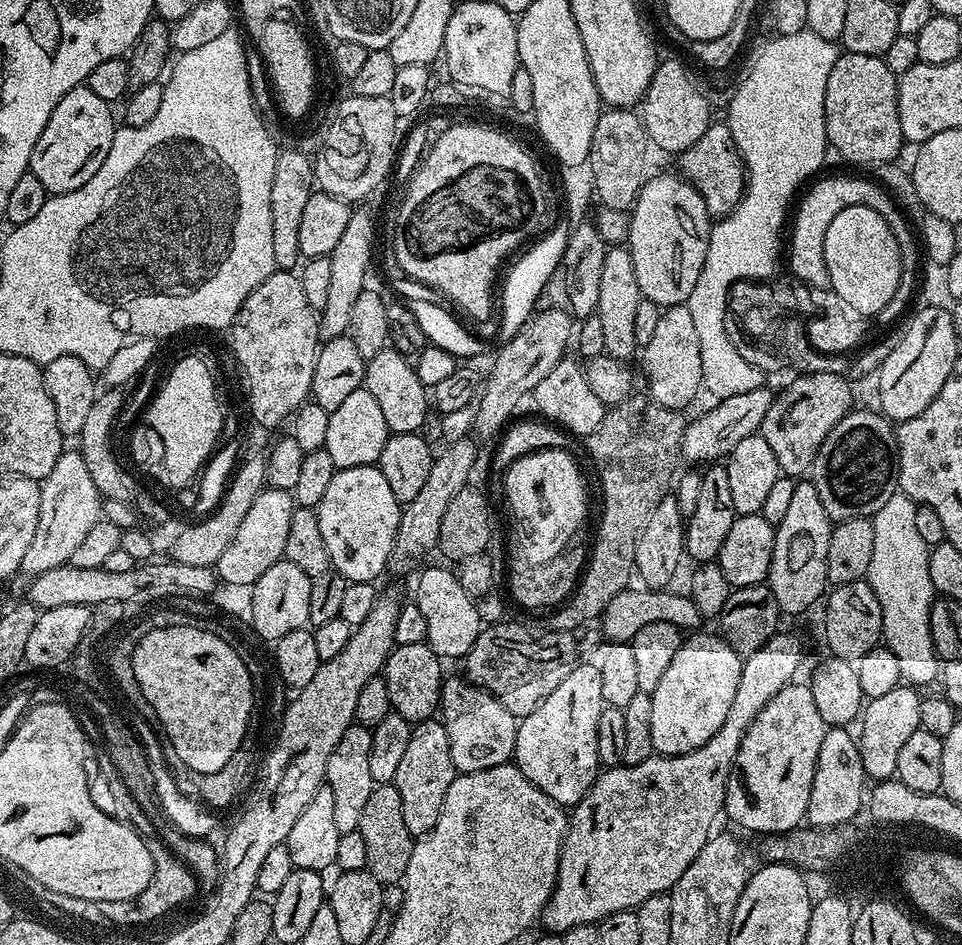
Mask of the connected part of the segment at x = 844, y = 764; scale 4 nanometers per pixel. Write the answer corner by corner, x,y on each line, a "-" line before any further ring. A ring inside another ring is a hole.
829,727
822,738
822,747
818,750
818,766
814,766
814,786
810,786
810,806
806,817
807,823
812,823
816,830
839,828
841,824
855,821
866,800
866,777
860,746
857,737
848,732
850,731
847,727

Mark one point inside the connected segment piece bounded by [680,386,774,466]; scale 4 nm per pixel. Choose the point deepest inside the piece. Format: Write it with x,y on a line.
713,435

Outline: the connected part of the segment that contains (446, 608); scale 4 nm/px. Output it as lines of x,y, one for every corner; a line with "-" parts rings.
428,568
416,580
414,603
426,618
426,641
434,654
445,661
456,660
468,655
482,630
482,621
476,604
466,594
459,575
448,568

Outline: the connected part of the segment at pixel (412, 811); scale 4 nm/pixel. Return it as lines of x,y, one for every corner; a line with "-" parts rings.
436,718
419,721
412,729
394,781
398,794
402,794
402,818
413,838
434,830
438,814
442,814
442,802
446,802
446,790
450,790
456,775
454,758
450,758
450,738
446,738
443,723

